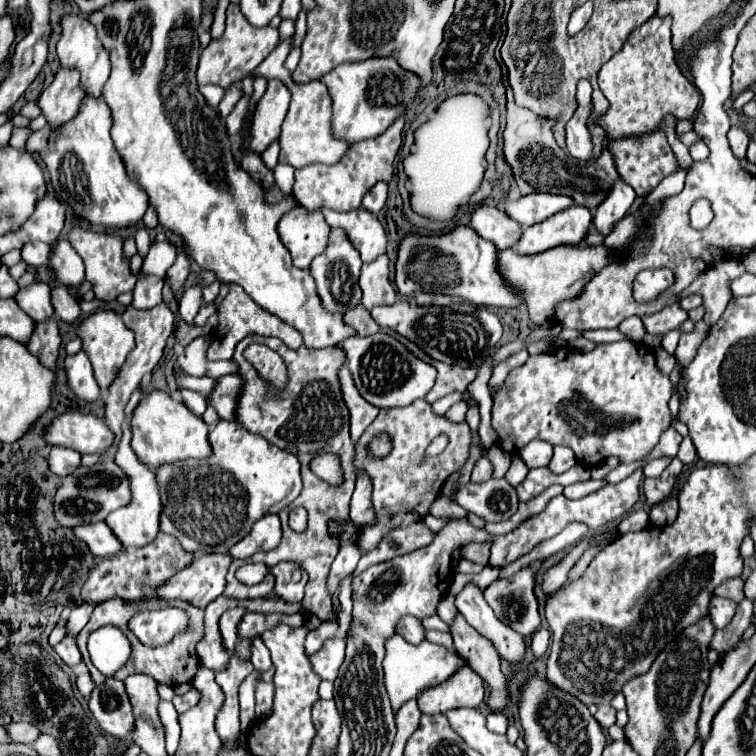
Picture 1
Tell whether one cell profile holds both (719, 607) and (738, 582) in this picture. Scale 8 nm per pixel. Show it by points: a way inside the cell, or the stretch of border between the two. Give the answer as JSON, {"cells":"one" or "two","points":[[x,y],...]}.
{"cells":"two","points":[[713,595],[728,598],[729,600],[735,601],[737,604]]}

